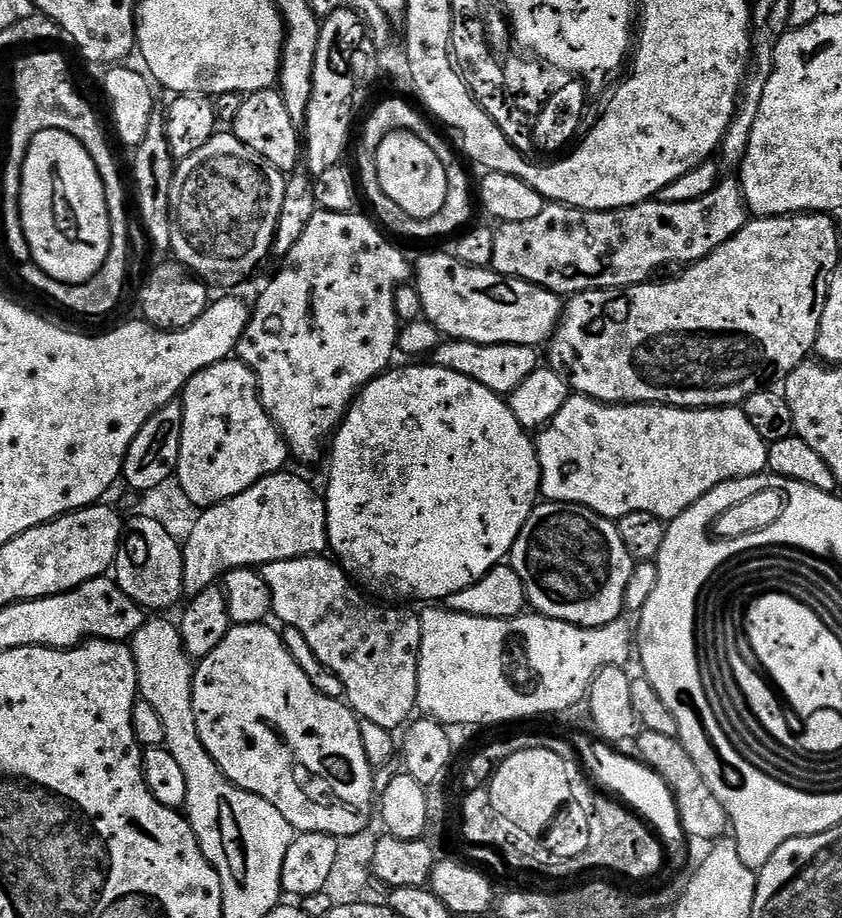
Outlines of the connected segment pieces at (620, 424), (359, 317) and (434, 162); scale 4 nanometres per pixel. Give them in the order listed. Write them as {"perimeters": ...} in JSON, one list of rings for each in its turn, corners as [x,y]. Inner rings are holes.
{"perimeters":[[[[572,394],[562,406],[562,410],[558,410],[558,414],[554,414],[552,421],[535,437],[534,443],[540,463],[540,496],[545,501],[558,504],[581,504],[583,508],[594,510],[599,516],[607,516],[613,522],[621,520],[626,514],[635,512],[654,514],[659,520],[671,522],[678,514],[682,514],[690,506],[694,506],[694,502],[698,502],[698,498],[702,498],[707,492],[714,490],[714,486],[738,478],[759,476],[768,466],[769,443],[762,438],[762,434],[758,434],[758,430],[754,430],[750,418],[746,418],[744,409],[740,406],[670,408],[666,404],[603,404],[600,400],[592,400],[589,396]]],[[[316,211],[306,230],[302,230],[302,238],[294,242],[281,263],[285,264],[265,286],[256,305],[251,305],[248,325],[235,351],[256,375],[262,406],[288,441],[291,455],[304,464],[319,458],[324,435],[326,440],[344,419],[360,389],[385,371],[384,363],[398,348],[396,287],[407,280],[409,283],[410,260],[408,264],[407,258],[391,244],[393,241],[371,219],[368,221],[358,213]]],[[[392,132],[382,138],[382,142],[376,145],[376,173],[386,198],[390,198],[394,206],[406,210],[410,218],[434,218],[434,214],[446,206],[446,166],[442,166],[438,154],[434,154],[434,150],[414,134]]]]}

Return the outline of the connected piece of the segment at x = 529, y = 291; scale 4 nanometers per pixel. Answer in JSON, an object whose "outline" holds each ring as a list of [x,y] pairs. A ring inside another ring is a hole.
{"outline":[[[451,251],[428,252],[414,264],[414,284],[420,295],[420,308],[423,319],[428,320],[449,340],[465,340],[479,344],[517,344],[536,348],[551,339],[560,325],[562,300],[557,293],[546,290],[537,284],[519,280],[513,276],[503,276],[493,272],[491,267],[475,268],[466,266]]]}

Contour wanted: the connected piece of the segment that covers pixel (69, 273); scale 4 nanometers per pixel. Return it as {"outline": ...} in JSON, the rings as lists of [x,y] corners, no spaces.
{"outline":[[[42,128],[29,144],[28,152],[20,164],[18,173],[18,199],[20,201],[20,221],[28,249],[32,255],[31,263],[40,267],[41,273],[54,278],[63,284],[85,284],[106,262],[106,254],[110,250],[110,218],[106,210],[106,190],[102,186],[102,178],[98,174],[98,166],[94,166],[94,158],[90,158],[89,145],[83,144],[71,132],[63,132],[57,128]]]}

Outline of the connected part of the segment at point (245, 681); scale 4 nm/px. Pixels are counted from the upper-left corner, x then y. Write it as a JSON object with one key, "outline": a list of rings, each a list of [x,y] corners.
{"outline":[[[262,623],[237,624],[229,628],[226,638],[222,638],[214,654],[210,654],[205,660],[195,665],[192,673],[192,705],[194,706],[194,722],[198,726],[198,738],[202,738],[202,746],[206,746],[210,758],[214,758],[214,762],[230,783],[270,802],[270,806],[274,806],[274,810],[278,810],[278,814],[282,814],[282,818],[286,818],[286,822],[290,822],[290,826],[297,833],[321,832],[337,838],[358,834],[374,815],[374,792],[372,796],[374,769],[372,763],[366,758],[366,750],[362,750],[360,720],[343,699],[326,698],[326,694],[316,689],[314,682],[306,678],[302,666],[298,666],[298,662],[290,658],[284,645],[283,635],[268,627],[267,623]]]}

